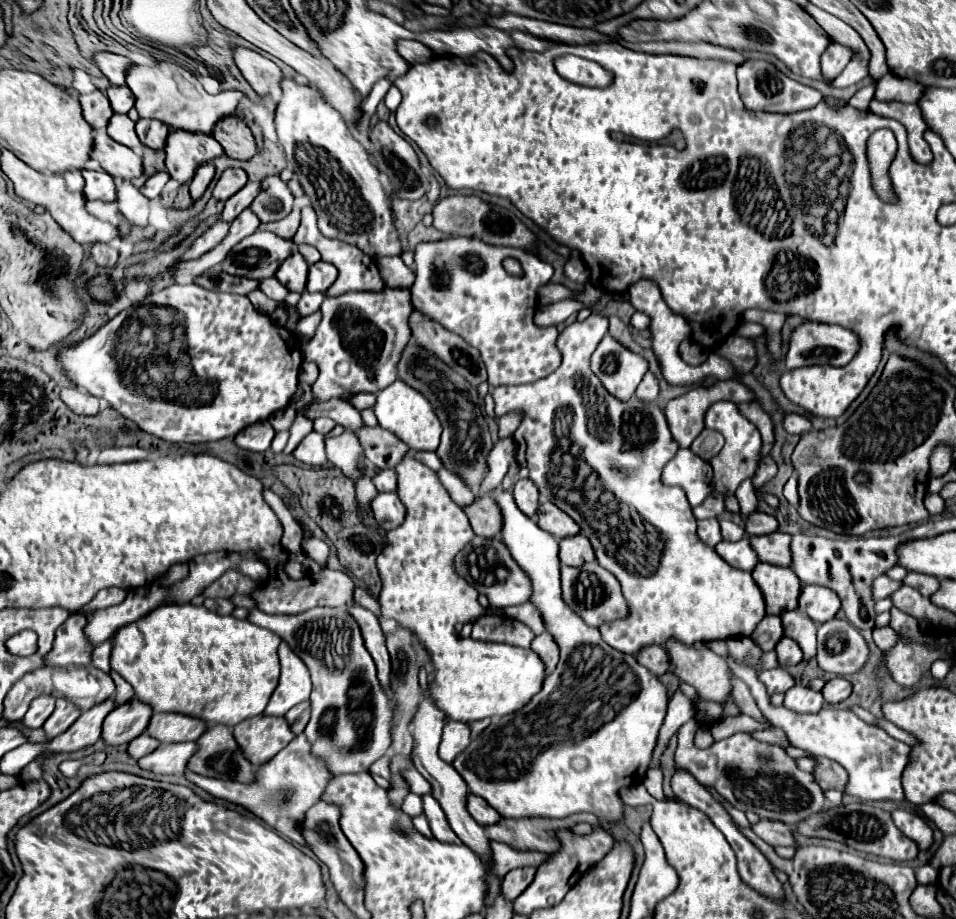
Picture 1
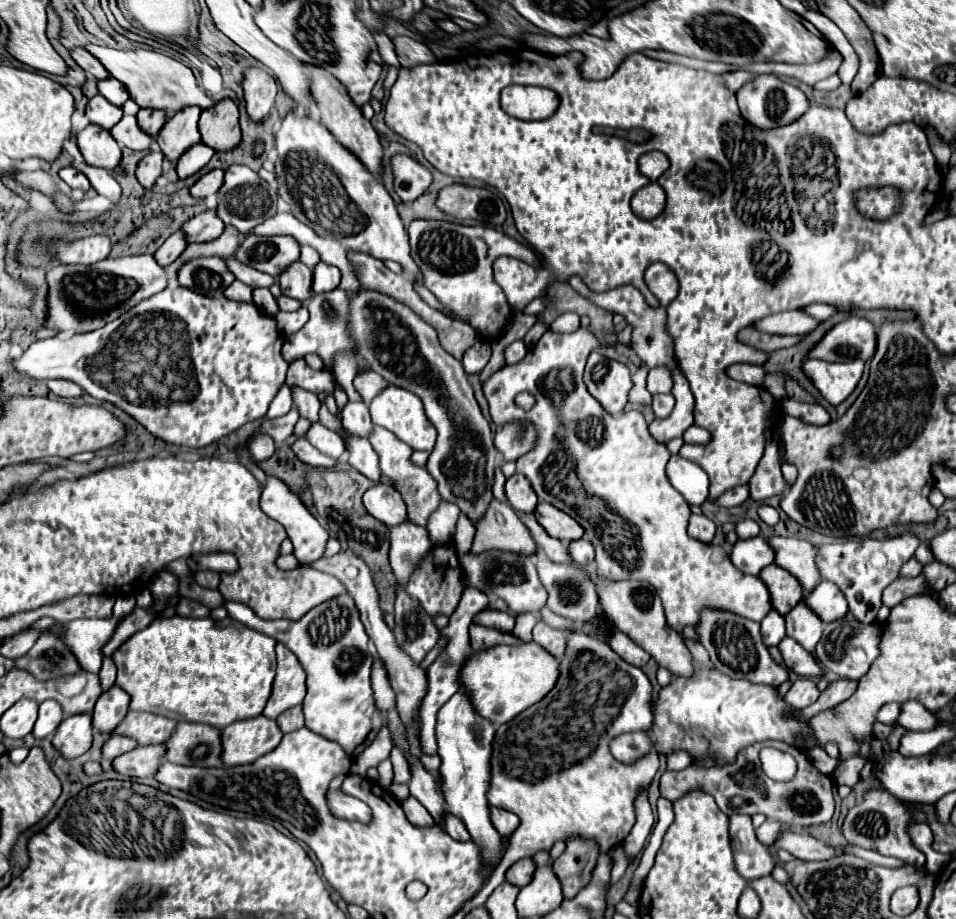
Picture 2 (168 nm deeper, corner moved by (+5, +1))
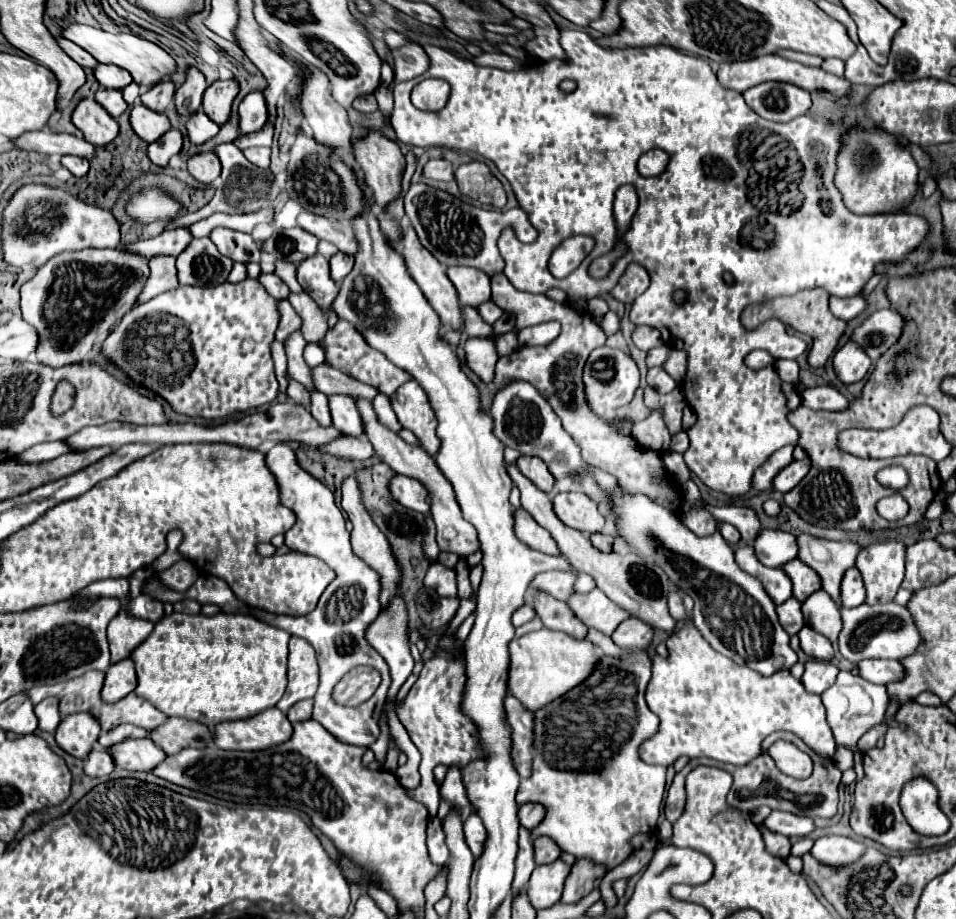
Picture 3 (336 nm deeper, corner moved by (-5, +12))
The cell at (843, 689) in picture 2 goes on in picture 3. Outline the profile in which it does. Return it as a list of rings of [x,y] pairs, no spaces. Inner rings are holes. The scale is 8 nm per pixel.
[[[861,660],[861,664],[857,666],[859,666],[859,676],[873,684],[887,684],[903,676],[899,660]]]

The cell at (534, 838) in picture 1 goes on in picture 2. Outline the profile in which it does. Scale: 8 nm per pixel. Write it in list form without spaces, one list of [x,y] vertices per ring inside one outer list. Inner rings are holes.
[[[569,839],[565,853],[555,860],[552,867],[561,881],[563,899],[573,899],[589,881],[599,857],[593,841]]]

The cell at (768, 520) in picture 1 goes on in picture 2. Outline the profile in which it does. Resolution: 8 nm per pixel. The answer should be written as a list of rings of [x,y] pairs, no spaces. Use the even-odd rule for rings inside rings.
[[[743,519],[743,521],[735,523],[735,533],[739,539],[749,539],[749,537],[759,535],[759,525],[751,519]]]

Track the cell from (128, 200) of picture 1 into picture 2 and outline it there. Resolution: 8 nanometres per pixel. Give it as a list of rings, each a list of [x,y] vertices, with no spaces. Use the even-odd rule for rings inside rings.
[[[81,165],[79,167],[81,173],[87,173],[87,179],[91,183],[91,187],[107,197],[111,203],[117,203],[119,197],[121,197],[121,187],[119,183],[113,179],[113,175],[107,171],[107,169],[97,169],[97,167],[91,167],[91,165]]]

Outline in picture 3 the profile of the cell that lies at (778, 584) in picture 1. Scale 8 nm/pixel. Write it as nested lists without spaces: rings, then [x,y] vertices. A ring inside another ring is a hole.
[[[791,560],[787,564],[781,566],[781,570],[789,576],[789,580],[793,582],[793,596],[803,602],[809,594],[813,594],[815,590],[821,588],[821,580],[819,576],[813,572],[813,568],[809,568],[807,564],[803,564],[801,560]]]

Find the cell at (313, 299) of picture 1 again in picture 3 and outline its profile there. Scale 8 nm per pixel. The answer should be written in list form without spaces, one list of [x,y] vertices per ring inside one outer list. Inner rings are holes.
[[[263,274],[259,278],[259,282],[267,288],[267,292],[273,298],[277,298],[277,300],[287,300],[289,298],[289,288],[287,288],[287,284],[279,276],[275,276],[275,274]]]

